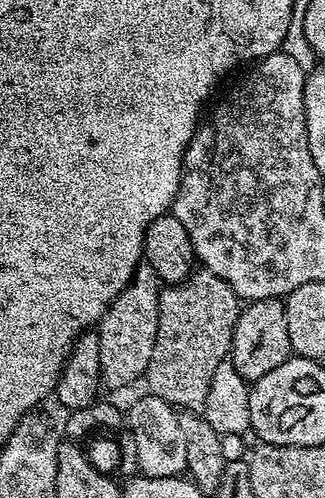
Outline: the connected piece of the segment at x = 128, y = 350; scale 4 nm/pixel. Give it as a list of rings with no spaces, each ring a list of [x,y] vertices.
[[[147,263],[134,271],[130,283],[112,300],[99,319],[98,332],[102,343],[100,380],[112,389],[124,389],[143,378],[148,371],[150,355],[154,355],[154,339],[158,335],[158,303],[162,282]]]

